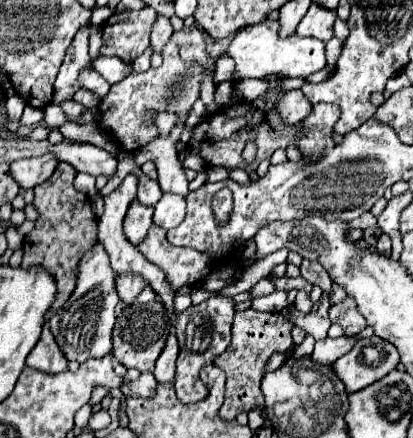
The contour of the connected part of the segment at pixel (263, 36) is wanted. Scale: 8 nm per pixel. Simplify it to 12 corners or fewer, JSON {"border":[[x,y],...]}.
{"border":[[279,20],[235,34],[235,80],[307,78],[327,66],[317,38],[279,36]]}

